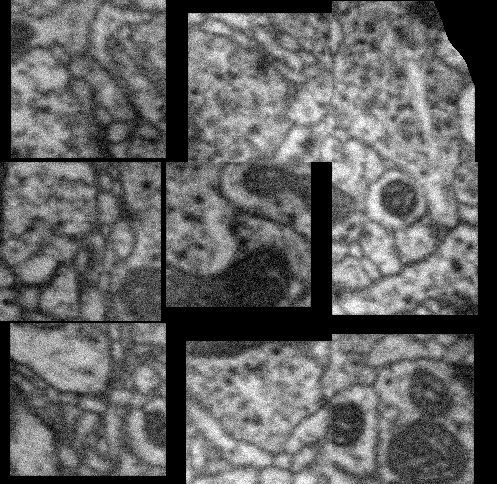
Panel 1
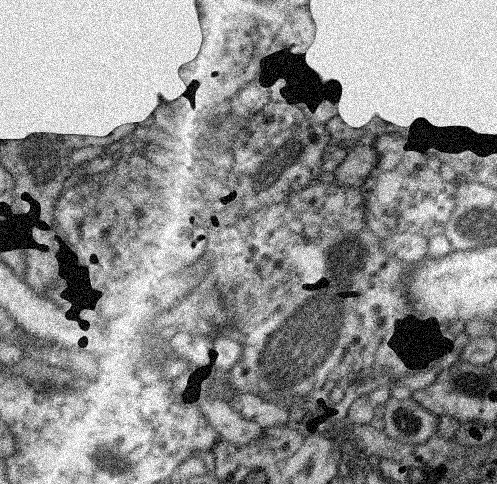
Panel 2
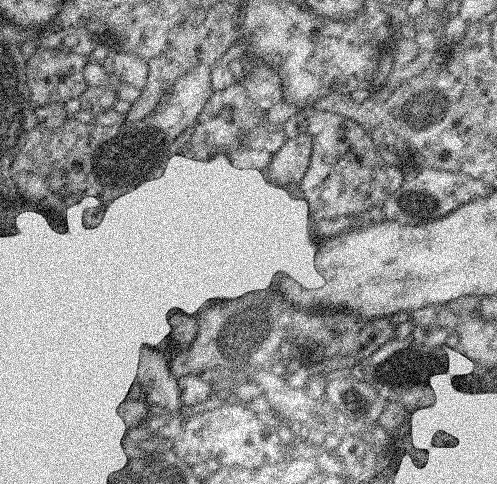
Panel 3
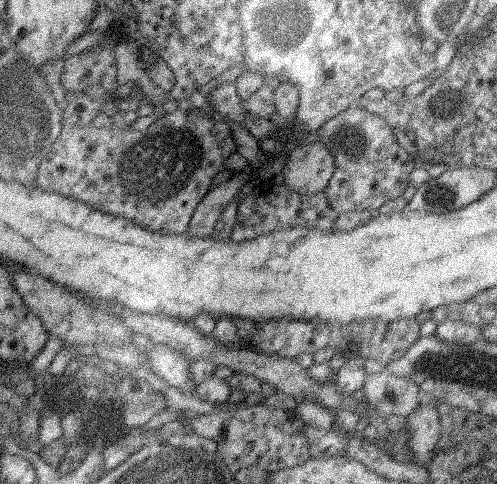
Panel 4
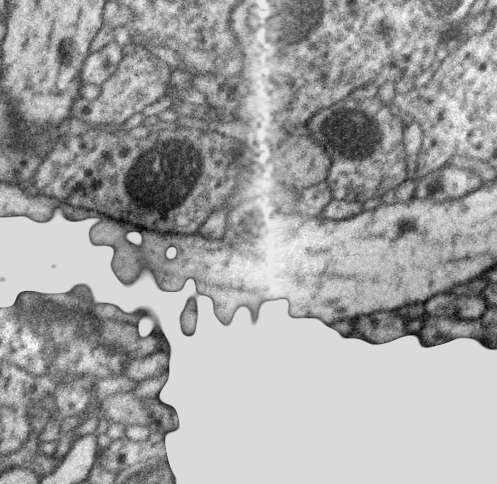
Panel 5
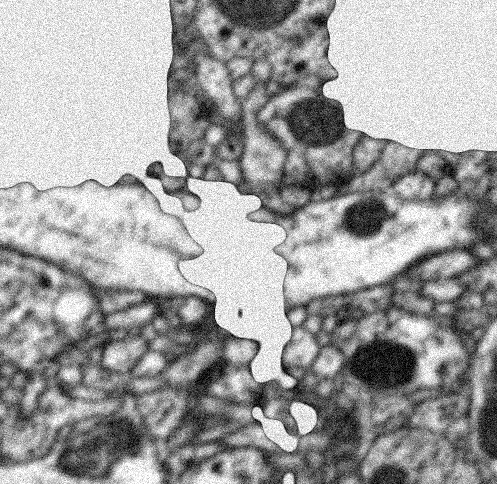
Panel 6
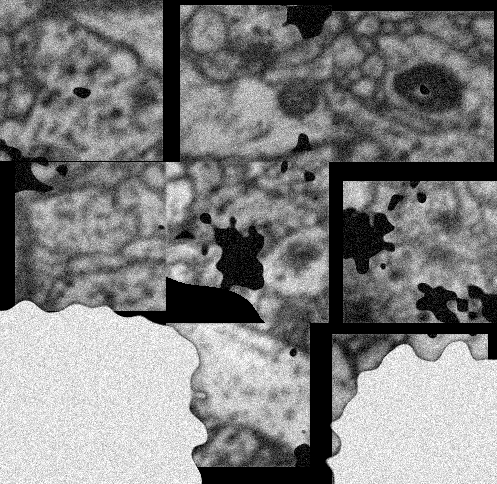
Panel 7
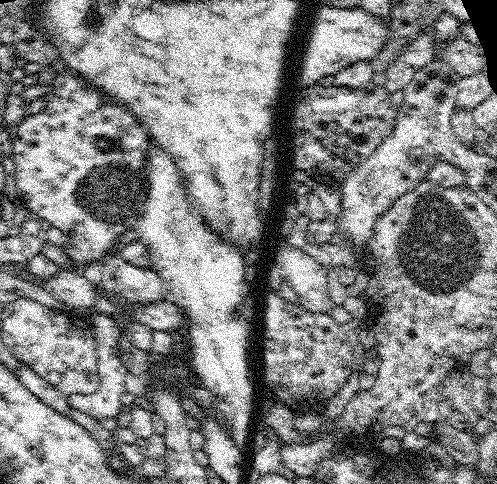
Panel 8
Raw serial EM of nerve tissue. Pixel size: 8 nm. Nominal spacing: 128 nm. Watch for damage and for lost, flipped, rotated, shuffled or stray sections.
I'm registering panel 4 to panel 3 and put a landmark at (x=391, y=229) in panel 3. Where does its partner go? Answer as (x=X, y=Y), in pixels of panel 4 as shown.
(x=419, y=222)

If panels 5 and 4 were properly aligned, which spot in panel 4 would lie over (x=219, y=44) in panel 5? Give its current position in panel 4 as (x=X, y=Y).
(x=217, y=34)

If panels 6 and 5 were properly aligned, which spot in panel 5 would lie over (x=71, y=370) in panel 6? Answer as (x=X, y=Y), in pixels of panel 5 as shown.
(x=121, y=416)

